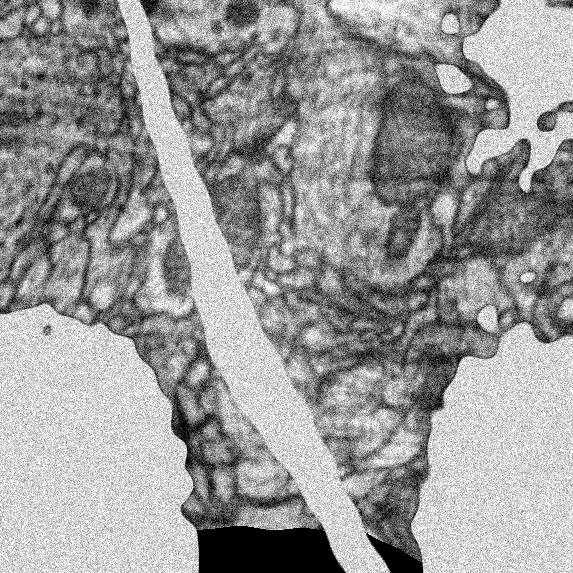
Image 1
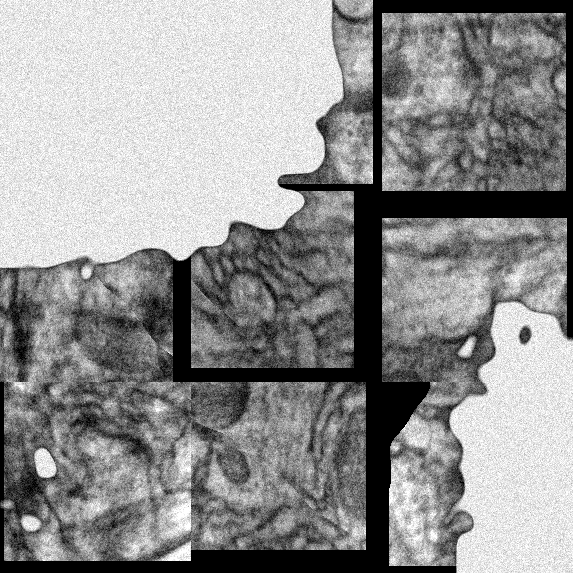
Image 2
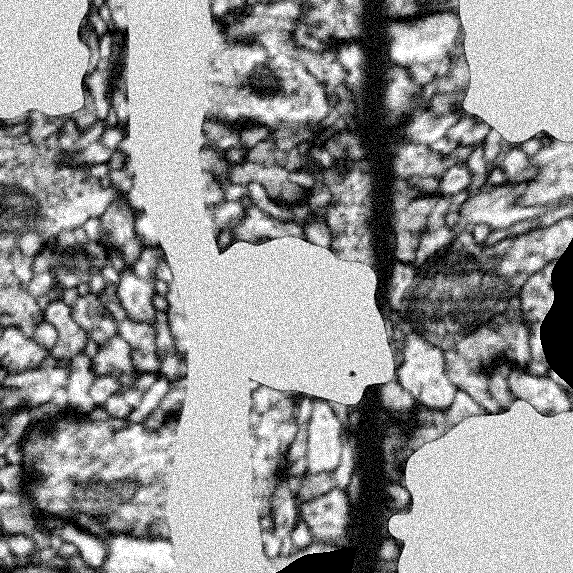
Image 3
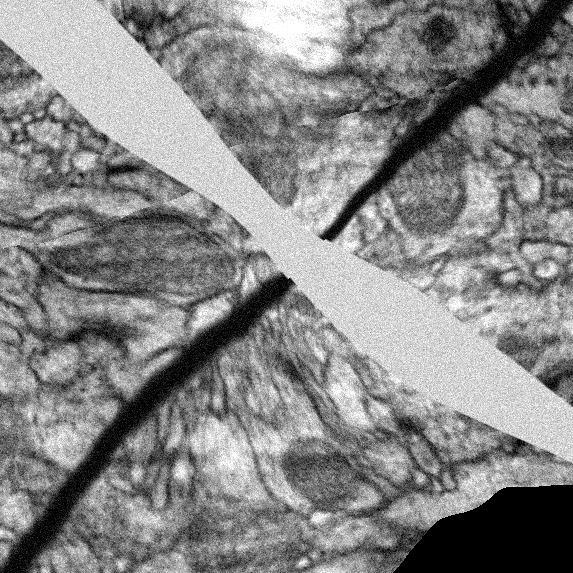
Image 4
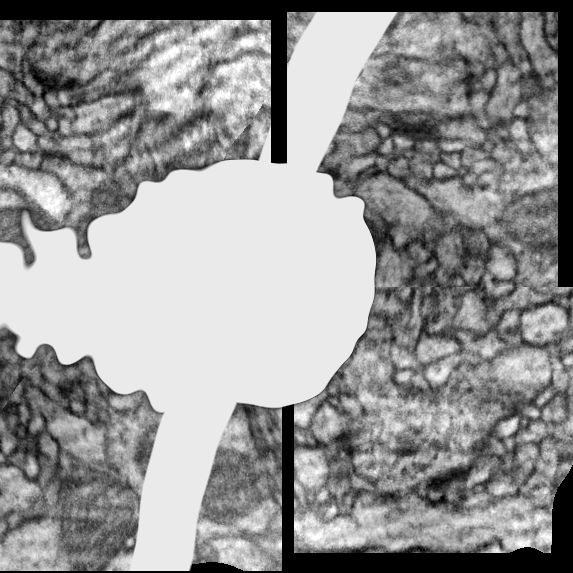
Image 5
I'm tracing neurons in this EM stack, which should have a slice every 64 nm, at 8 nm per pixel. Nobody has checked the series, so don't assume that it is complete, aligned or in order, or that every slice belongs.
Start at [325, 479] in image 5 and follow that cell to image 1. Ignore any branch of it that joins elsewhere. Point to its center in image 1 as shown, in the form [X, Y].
[263, 478]

